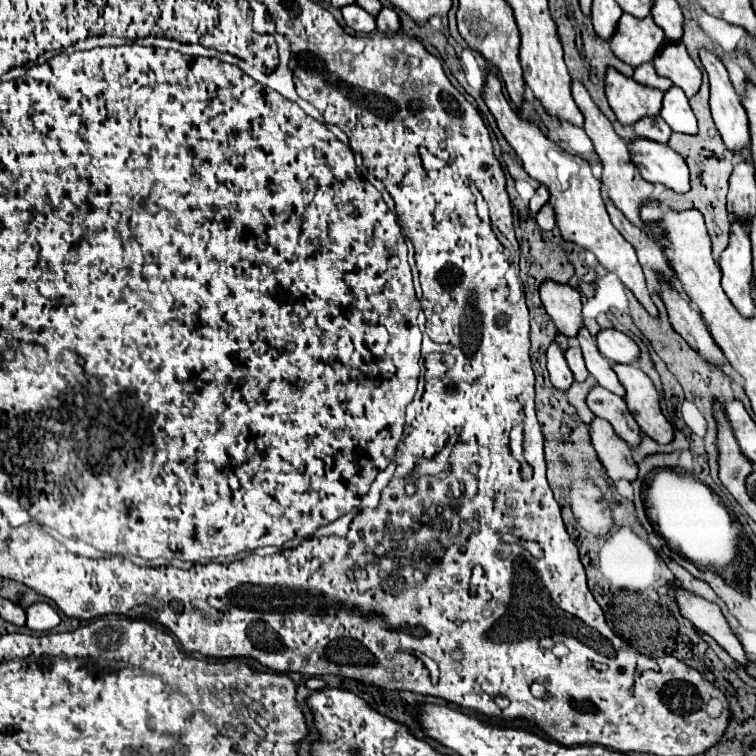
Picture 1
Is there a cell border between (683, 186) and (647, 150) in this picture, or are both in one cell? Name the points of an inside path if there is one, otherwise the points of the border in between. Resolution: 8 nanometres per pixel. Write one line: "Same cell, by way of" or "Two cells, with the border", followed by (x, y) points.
Same cell, by way of (666, 163)

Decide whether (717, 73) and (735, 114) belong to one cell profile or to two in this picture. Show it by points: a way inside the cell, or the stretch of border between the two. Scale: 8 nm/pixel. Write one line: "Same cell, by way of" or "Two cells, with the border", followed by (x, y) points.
Same cell, by way of (723, 95)

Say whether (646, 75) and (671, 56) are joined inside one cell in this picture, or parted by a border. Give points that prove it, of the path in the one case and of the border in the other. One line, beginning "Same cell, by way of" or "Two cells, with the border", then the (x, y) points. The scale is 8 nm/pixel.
Two cells, with the border (653, 63), (653, 66), (655, 67), (657, 74), (659, 74), (659, 76), (671, 80), (671, 82), (674, 84), (674, 87)

